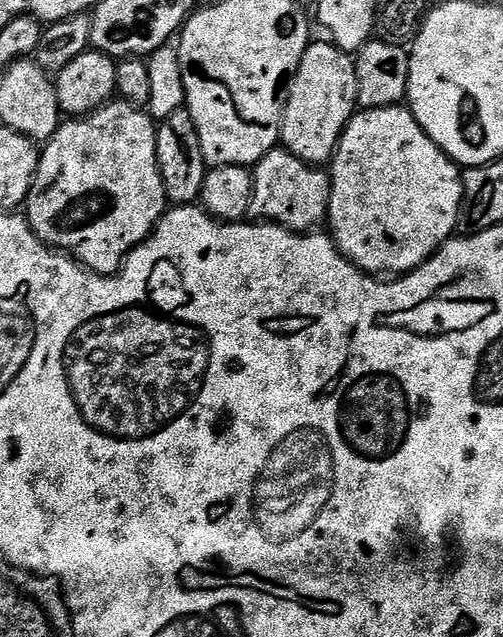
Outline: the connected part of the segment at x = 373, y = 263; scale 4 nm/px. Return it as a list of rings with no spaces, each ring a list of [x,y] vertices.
[[[408,107],[358,111],[341,132],[331,164],[337,167],[337,176],[335,172],[327,228],[338,250],[361,271],[370,274],[413,272],[456,233],[463,193],[462,169],[425,133]]]

